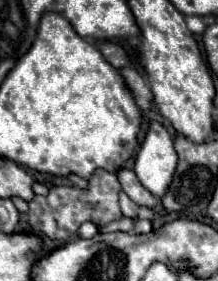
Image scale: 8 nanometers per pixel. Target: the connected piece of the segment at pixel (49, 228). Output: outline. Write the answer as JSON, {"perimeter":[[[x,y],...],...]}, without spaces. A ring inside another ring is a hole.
{"perimeter":[[[95,171],[95,175],[89,179],[89,187],[77,189],[77,187],[53,187],[47,197],[35,197],[29,203],[29,225],[35,235],[41,235],[43,239],[59,239],[65,241],[69,237],[75,237],[81,223],[91,221],[95,225],[105,225],[111,221],[121,219],[119,211],[119,191],[121,183],[115,173],[109,171]]]}

